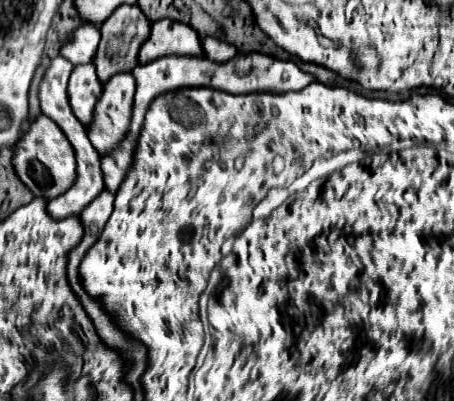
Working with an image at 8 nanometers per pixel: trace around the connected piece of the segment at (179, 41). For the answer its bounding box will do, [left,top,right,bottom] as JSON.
[139,18,203,64]

